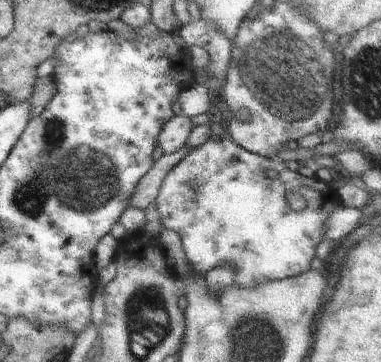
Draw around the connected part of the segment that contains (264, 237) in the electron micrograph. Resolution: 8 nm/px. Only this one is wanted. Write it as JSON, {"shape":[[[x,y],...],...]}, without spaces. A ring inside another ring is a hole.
{"shape":[[[212,133],[206,136],[203,144],[194,148],[192,151],[189,151],[169,171],[169,174],[165,176],[163,182],[161,183],[155,203],[158,206],[158,213],[160,214],[162,226],[165,226],[165,228],[169,228],[169,230],[173,230],[173,232],[177,232],[177,234],[179,234],[183,250],[191,268],[195,269],[201,276],[204,276],[207,271],[210,271],[215,267],[221,266],[222,264],[230,264],[236,270],[232,283],[237,283],[238,285],[244,287],[258,285],[264,280],[272,281],[275,279],[297,276],[298,274],[304,273],[307,269],[310,269],[309,262],[311,262],[311,259],[316,256],[315,249],[321,240],[323,240],[322,234],[325,219],[335,207],[341,205],[338,200],[336,190],[327,183],[321,181],[319,178],[311,179],[301,175],[298,171],[288,170],[285,168],[283,161],[278,158],[263,158],[262,156],[253,154],[253,152],[249,152],[248,150],[241,148],[229,138],[215,136]],[[267,170],[275,170],[275,172],[277,172],[277,176],[275,176],[275,178],[271,178],[271,176],[267,173]],[[288,195],[299,195],[301,198],[304,198],[305,202],[307,202],[305,211],[296,213],[290,207]]]}

